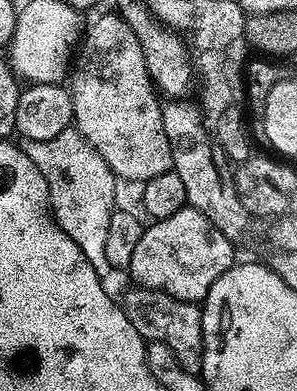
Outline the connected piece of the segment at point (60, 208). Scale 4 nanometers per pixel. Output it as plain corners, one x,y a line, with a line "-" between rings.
75,126
58,133
58,137
50,137
50,141
23,140
22,146
26,157
38,165
38,173
46,177
48,201
56,224
82,249
86,261
94,265
94,273
98,273
105,284
112,285
118,271
106,261
106,229
110,229
110,217
117,206
118,180
110,165
106,165

